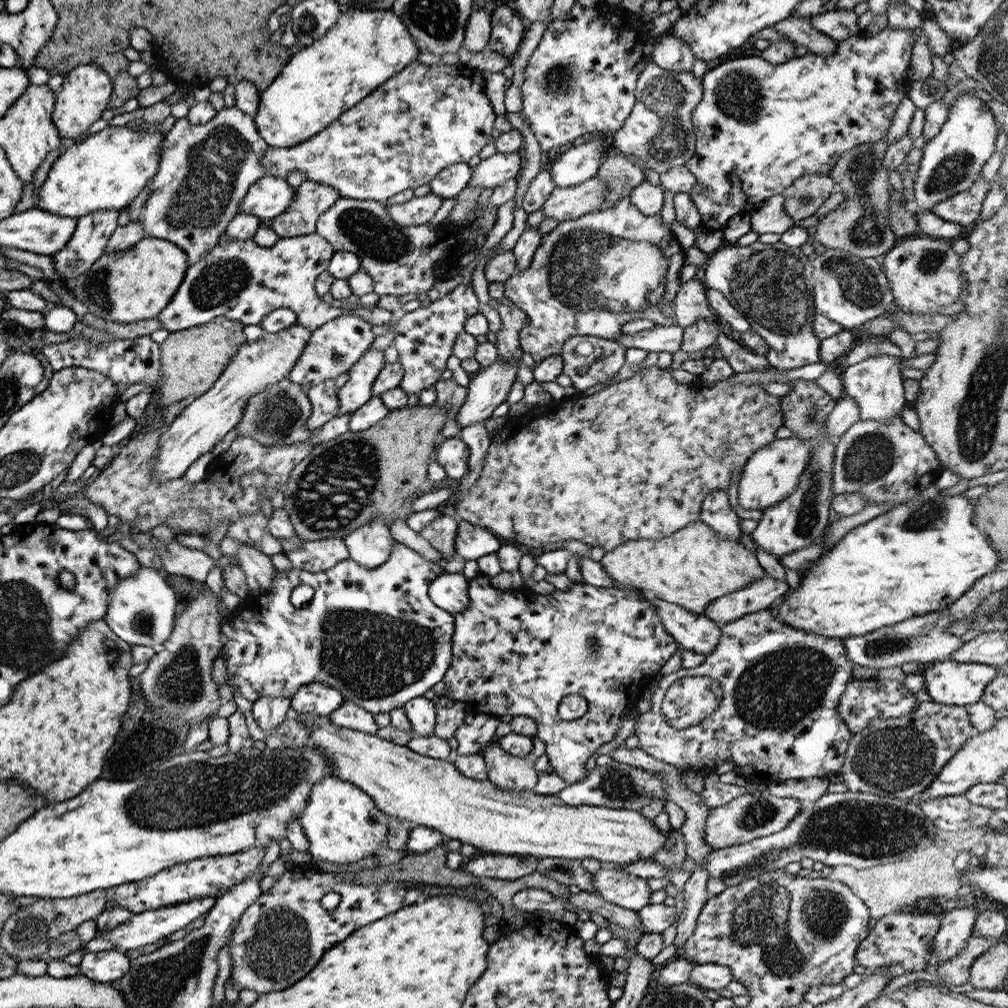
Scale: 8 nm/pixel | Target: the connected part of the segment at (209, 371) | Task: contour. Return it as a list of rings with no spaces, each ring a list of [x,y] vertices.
[[[216,317],[206,324],[186,330],[167,333],[160,344],[160,409],[185,398],[198,398],[208,392],[236,354],[239,346],[248,341],[243,333],[244,324],[226,317]]]

